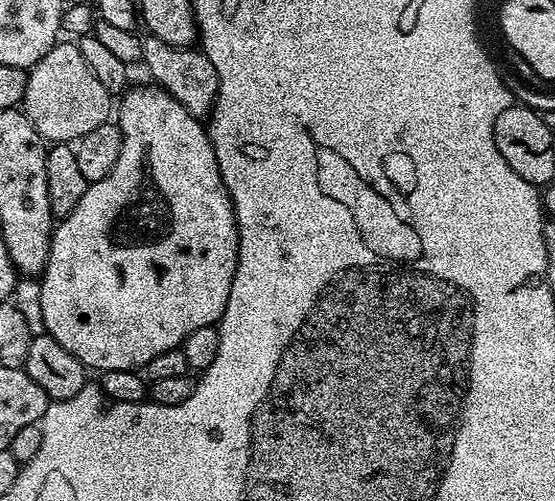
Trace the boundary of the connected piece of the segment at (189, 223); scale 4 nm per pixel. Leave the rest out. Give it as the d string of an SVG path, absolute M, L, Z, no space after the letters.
M151 86L152 88L134 88L129 87L123 93L122 99L118 104L118 123L120 133L122 134L122 154L118 154L118 162L114 166L114 170L110 170L110 174L106 174L106 178L102 178L98 182L89 184L86 194L82 194L82 198L78 202L78 206L74 206L74 210L70 210L70 214L63 217L55 225L52 234L52 245L50 246L50 254L48 261L44 267L42 275L39 277L41 286L41 304L42 319L45 322L45 333L54 338L54 342L59 342L66 350L70 350L70 354L74 354L74 358L78 358L84 363L85 369L92 370L96 368L97 373L106 370L144 370L147 369L148 363L152 361L156 355L162 354L166 350L174 350L181 347L184 340L190 334L194 334L194 330L202 330L202 326L219 325L220 320L224 316L226 310L226 302L230 298L230 286L234 286L234 270L238 266L240 259L238 258L238 225L236 224L236 205L232 203L230 194L226 190L225 184L222 182L222 174L218 170L218 158L214 158L214 146L208 137L207 127L194 114L190 114L190 110L186 110L186 106L182 106L182 102L178 102L178 98L174 98L163 88L159 86Z

